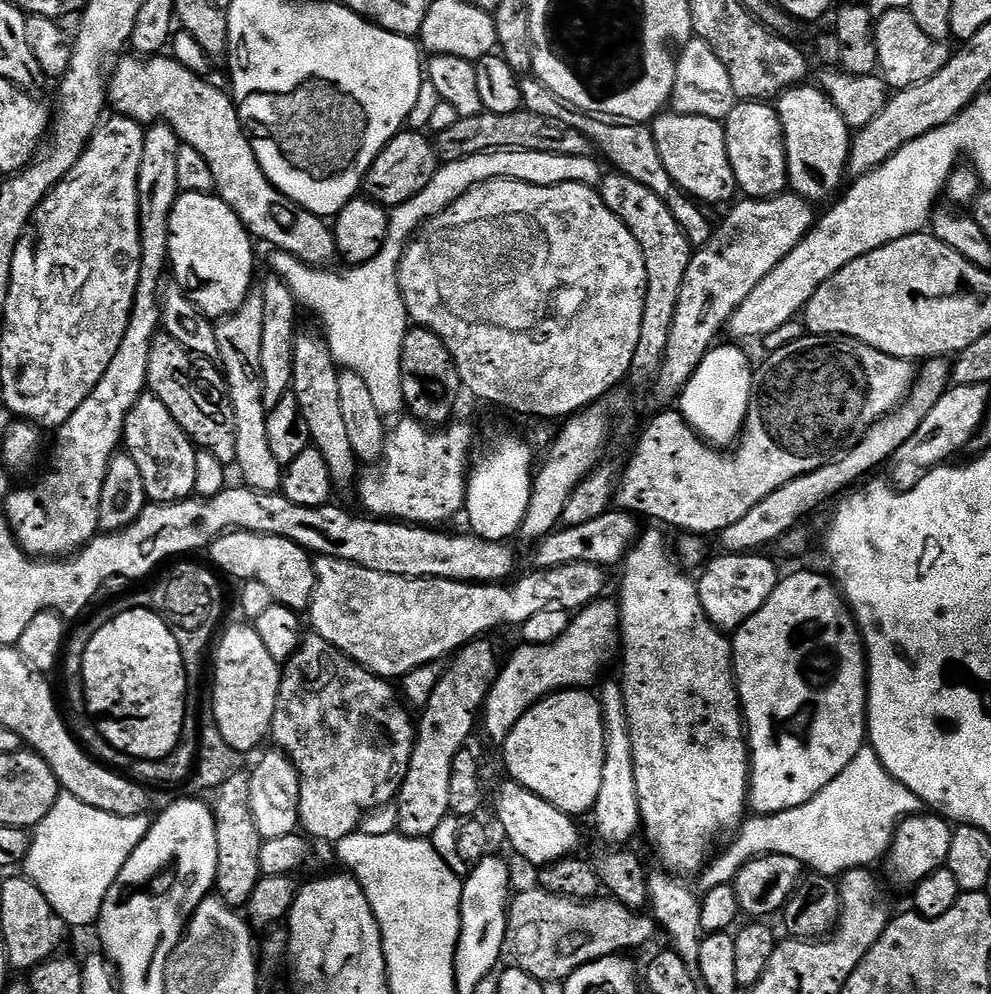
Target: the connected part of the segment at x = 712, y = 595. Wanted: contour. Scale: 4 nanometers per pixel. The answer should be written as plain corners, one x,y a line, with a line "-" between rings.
756,550
747,552
725,551
724,556
716,556
703,565
704,573
698,576
698,587
704,602
704,609
716,627
721,630
735,630
743,626
751,616
758,614
762,606
780,585
782,572
770,557

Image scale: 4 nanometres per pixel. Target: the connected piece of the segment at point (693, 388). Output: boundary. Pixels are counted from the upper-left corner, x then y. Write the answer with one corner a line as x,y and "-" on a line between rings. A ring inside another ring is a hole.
722,344
713,346
702,358
679,397
678,408
685,420
705,437
721,436
724,440
735,441
750,419
748,407
752,404
752,364
742,349

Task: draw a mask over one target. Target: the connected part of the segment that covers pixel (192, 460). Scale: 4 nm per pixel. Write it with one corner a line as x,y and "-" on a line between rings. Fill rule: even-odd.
152,390
145,391
135,406
134,420
140,423
140,436
144,439
142,448
152,459
154,476
160,479
160,488
165,492
163,495
168,498
187,498
195,493
200,473
198,448
192,445
187,430
176,421
177,413
168,409
169,401
165,400
159,400

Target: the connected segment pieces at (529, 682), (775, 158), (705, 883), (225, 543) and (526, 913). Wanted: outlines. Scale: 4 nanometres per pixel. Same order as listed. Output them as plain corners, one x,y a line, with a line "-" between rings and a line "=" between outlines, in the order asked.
601,598
592,601
592,603
579,609
573,615
570,626
562,638
558,638
549,644
529,644
521,643
521,648
513,654
509,660
501,667
499,676
492,684
492,689
488,691
488,698
484,702
484,711
482,713
482,722
488,726
488,732
497,742
507,740
508,735
512,733
512,728
519,720
524,717
532,705
544,699
545,696
551,696
554,692
588,686
588,683
603,670
608,664
608,659
612,655
617,655
618,645
622,640
620,605
615,599
=
740,100
730,110
730,114
723,121
726,134
726,146
730,154
730,162
734,166
737,185
744,188
749,197
767,198
778,196
789,187
788,179
788,151
784,145
784,128
780,124
780,113
771,103
762,100
=
865,746
850,762
850,766
846,766
846,770
842,770
842,774
834,778
834,782
830,782
821,792
814,794
810,802
802,806
794,806
790,810
756,814
753,815
753,820
752,817
745,819
735,835
731,837
732,845
720,857
717,855
699,873
701,889
709,892
718,886
732,884
742,870
742,866
746,866
746,862
750,862
756,856
769,856
771,852
790,854
811,867
813,864
817,873
833,878
849,872
851,868
867,868
875,865
875,860
879,856
881,859
887,853
888,847
892,845
892,839
896,836
896,829
900,827
900,823
908,816
917,815
921,811
920,806
922,806
922,799
919,793
912,792
903,780
897,780
889,772
875,748
=
233,530
225,532
215,544
211,545
210,557
211,563
216,566
228,563
230,567
237,568
240,572
245,572
248,578
259,578
268,584
271,584
277,593
285,592
288,596
308,596
311,597
316,590
318,581
317,565
312,565
312,556
299,544
292,540
288,534
269,534
266,532
252,532
249,530
=
543,886
544,888
528,888
524,893
517,895
513,899
510,905
510,915
508,918
508,927
510,929
510,944
511,947
516,947
516,952
521,956
523,963
527,965
531,971
539,974
541,977
549,978
548,976
561,976
561,978
567,978
572,975
572,973
578,971
582,966
586,966
590,962
595,960
601,960
603,956
614,956
623,953
624,948
640,948
647,944
656,934
656,928
658,929
657,921
651,916
640,916
639,911
633,910
628,907
627,904
621,902
619,899
612,898
613,900
600,900
601,898
577,898
575,896
570,896
565,894
560,890
553,890
551,887

